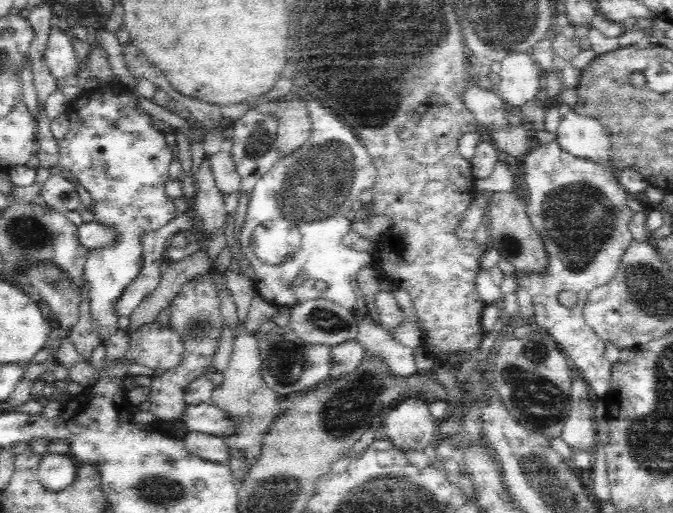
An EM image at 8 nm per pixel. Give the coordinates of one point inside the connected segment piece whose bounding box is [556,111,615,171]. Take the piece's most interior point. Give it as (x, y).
(581, 136)

